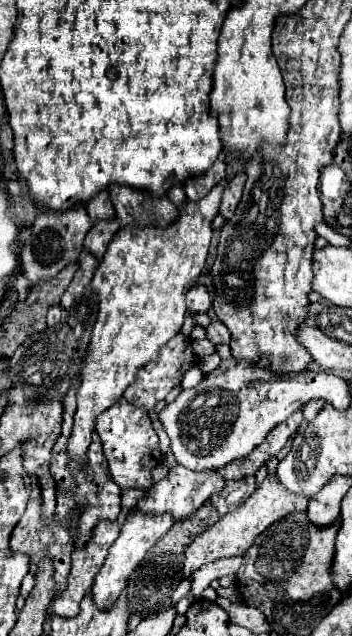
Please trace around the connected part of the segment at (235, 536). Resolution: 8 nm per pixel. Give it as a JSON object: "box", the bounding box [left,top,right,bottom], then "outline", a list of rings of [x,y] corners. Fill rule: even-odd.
{"box":[184,476,310,578],"outline":[[[268,476],[254,492],[252,496],[248,496],[238,510],[224,514],[218,522],[214,522],[210,528],[206,528],[206,532],[202,532],[200,536],[196,536],[196,540],[186,548],[186,562],[184,562],[184,576],[190,578],[194,574],[194,570],[198,570],[200,566],[212,562],[212,560],[220,560],[220,558],[230,558],[230,556],[242,556],[242,552],[246,552],[246,548],[250,548],[250,544],[254,542],[254,538],[268,528],[270,522],[294,512],[294,510],[306,510],[310,496],[304,494],[292,494],[286,488],[282,488],[282,484],[278,482],[276,476]]]}

